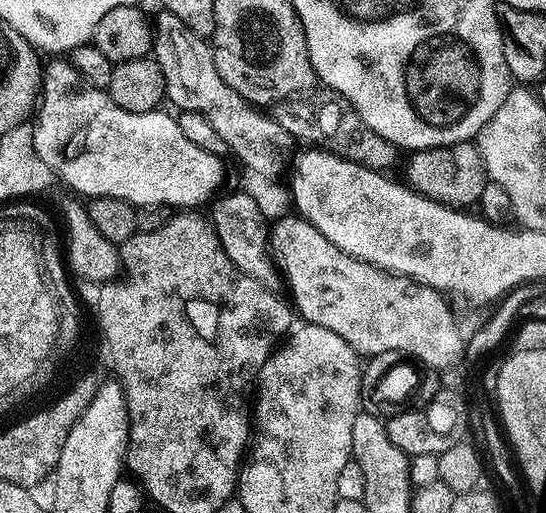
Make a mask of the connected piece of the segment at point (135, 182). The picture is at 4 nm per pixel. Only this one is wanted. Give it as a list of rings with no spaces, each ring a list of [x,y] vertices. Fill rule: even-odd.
[[[70,61],[48,62],[51,63],[48,66],[46,63],[41,70],[41,97],[37,102],[35,122],[33,118],[33,144],[37,156],[49,164],[52,175],[58,181],[60,178],[68,182],[76,190],[72,190],[76,195],[87,200],[113,196],[131,202],[137,208],[161,205],[199,208],[195,206],[203,201],[206,203],[220,189],[218,186],[223,182],[224,159],[218,154],[205,152],[205,148],[197,148],[197,144],[193,144],[185,137],[185,132],[181,132],[174,117],[163,114],[162,109],[140,114],[125,112],[125,108],[113,104],[106,90],[88,86]]]

